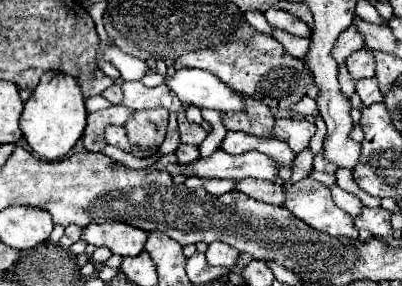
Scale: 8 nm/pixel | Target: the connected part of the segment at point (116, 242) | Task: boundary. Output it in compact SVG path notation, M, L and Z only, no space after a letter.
M104 222L88 224L86 228L82 228L80 238L94 246L106 246L112 250L112 254L118 256L136 256L144 250L148 234L124 222Z

